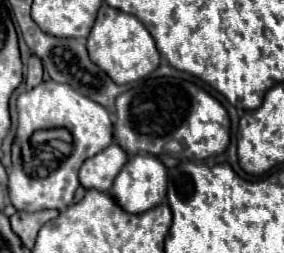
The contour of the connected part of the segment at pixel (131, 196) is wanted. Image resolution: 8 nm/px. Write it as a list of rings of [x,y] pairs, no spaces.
[[[136,155],[118,173],[112,195],[128,213],[144,213],[166,201],[168,169],[154,155]]]

